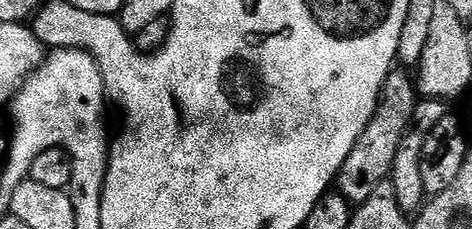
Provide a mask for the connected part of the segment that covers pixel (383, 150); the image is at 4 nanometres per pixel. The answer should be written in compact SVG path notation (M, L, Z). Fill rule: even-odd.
M396 67L384 80L384 89L380 93L380 104L376 106L376 114L370 119L366 131L354 143L354 151L346 155L346 163L342 163L338 178L339 192L348 198L353 206L359 207L364 201L378 191L383 181L392 176L394 159L407 138L412 127L412 119L416 116L418 104L418 85L407 68Z

